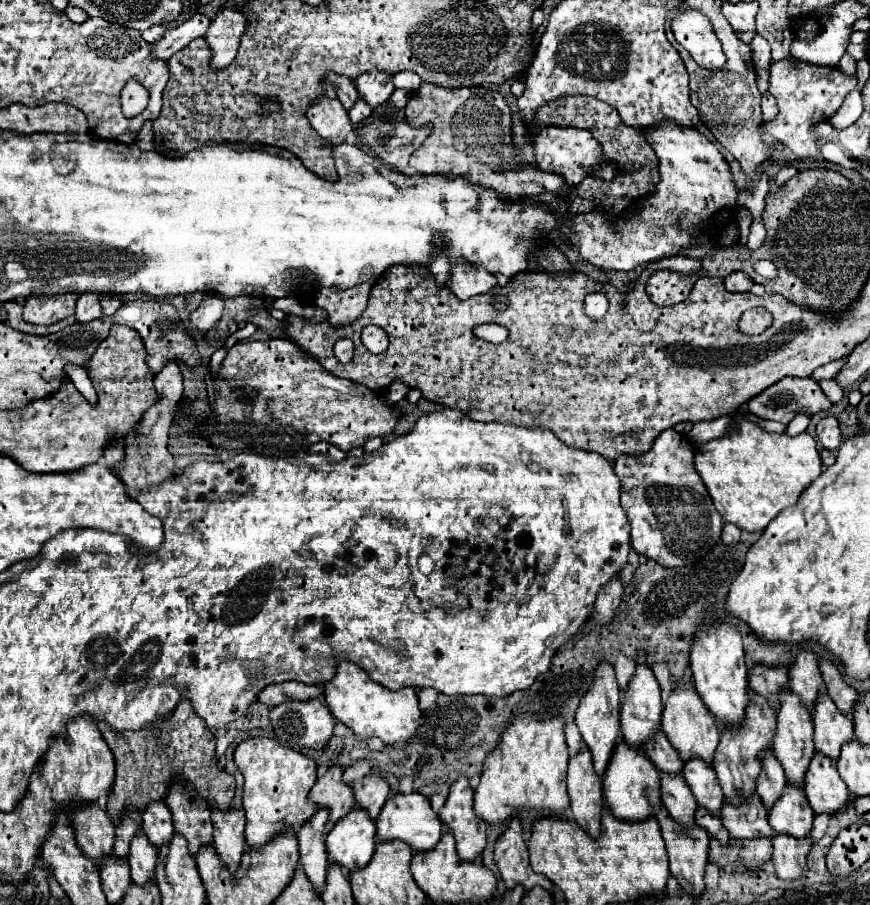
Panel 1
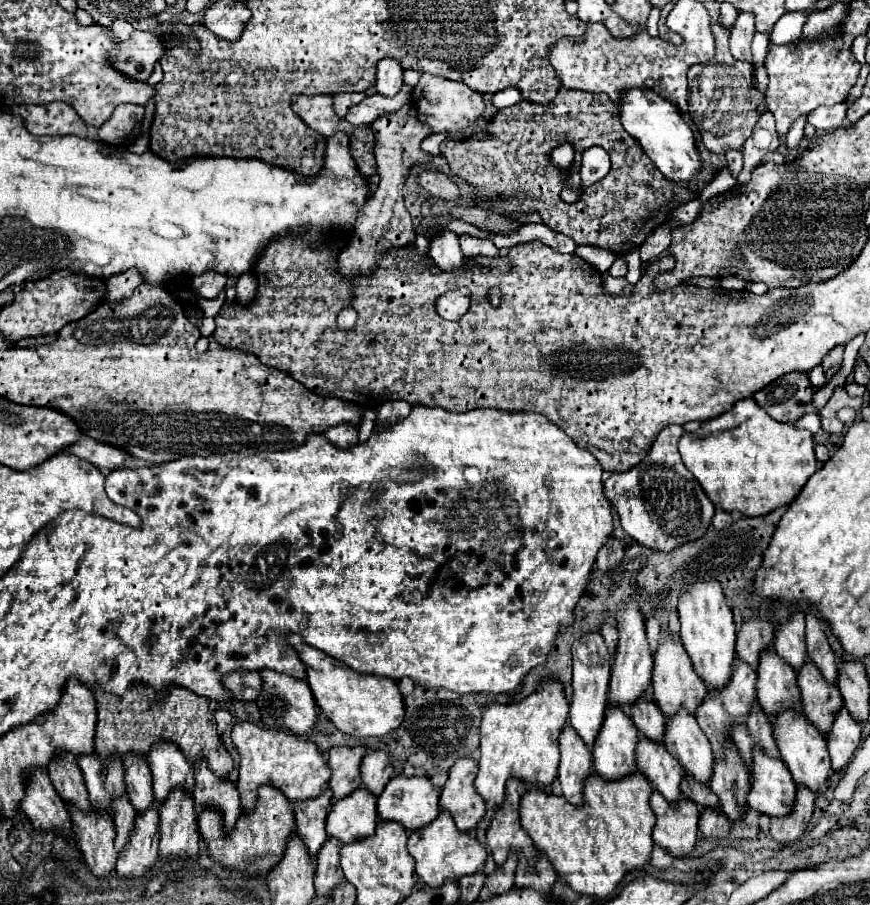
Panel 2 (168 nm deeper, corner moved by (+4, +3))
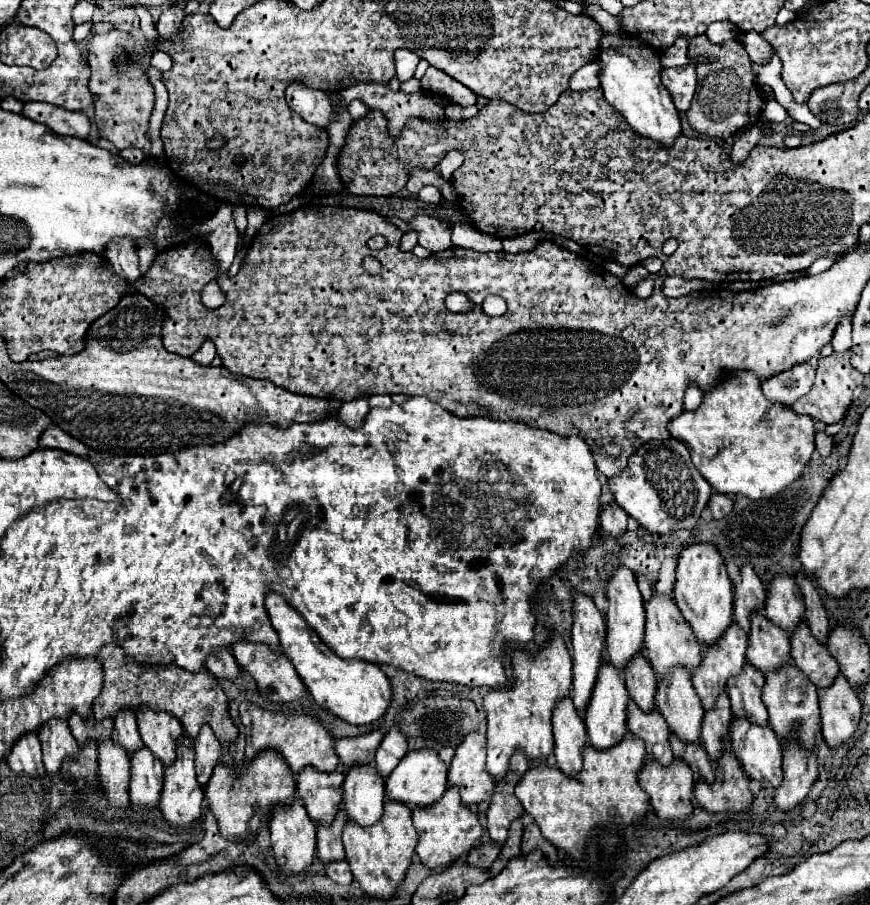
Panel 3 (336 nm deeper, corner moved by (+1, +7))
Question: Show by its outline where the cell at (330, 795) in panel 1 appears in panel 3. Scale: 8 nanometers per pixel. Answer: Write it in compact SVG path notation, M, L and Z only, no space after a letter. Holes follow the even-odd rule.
M375 730L363 736L355 736L355 738L339 738L335 742L335 752L345 772L353 766L373 764L373 756L381 740L383 740L383 730Z

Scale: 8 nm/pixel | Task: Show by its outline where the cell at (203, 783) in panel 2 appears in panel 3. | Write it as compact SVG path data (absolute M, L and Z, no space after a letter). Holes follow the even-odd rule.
M203 726L195 740L195 766L197 766L195 770L197 770L197 780L203 788L213 776L213 770L219 764L219 758L221 758L221 744L217 742L211 728Z

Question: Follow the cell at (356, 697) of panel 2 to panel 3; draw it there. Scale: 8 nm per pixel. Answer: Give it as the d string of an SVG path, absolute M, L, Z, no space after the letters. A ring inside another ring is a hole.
M275 592L267 596L265 606L269 612L271 624L279 634L285 656L293 662L297 674L301 676L301 680L305 682L311 696L321 708L325 708L327 712L339 716L341 720L353 726L373 724L379 718L383 718L383 714L387 712L391 704L393 690L391 690L389 678L377 664L339 658L331 648L327 648L321 642L321 638L307 626L307 622L301 616L297 616L297 612Z

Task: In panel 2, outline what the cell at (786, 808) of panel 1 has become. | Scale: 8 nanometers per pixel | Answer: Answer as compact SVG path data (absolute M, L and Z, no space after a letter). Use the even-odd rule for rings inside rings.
M754 746L748 806L768 816L786 816L794 804L794 792L796 784L786 764Z

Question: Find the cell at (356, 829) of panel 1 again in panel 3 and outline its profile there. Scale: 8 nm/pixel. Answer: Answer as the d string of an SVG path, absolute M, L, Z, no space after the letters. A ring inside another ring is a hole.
M373 766L351 768L343 782L343 812L359 826L373 826L385 804L385 786Z

